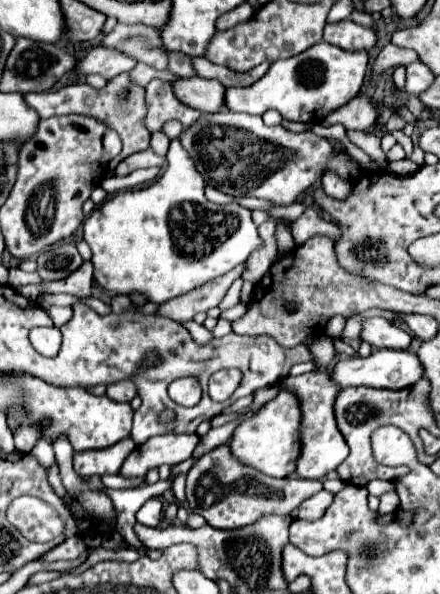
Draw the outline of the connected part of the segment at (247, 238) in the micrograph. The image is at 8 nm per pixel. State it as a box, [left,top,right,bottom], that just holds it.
[83,139,261,305]

